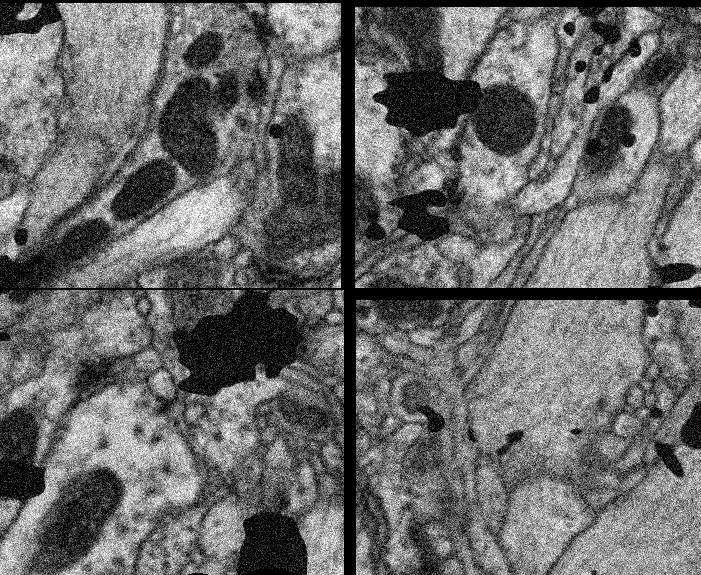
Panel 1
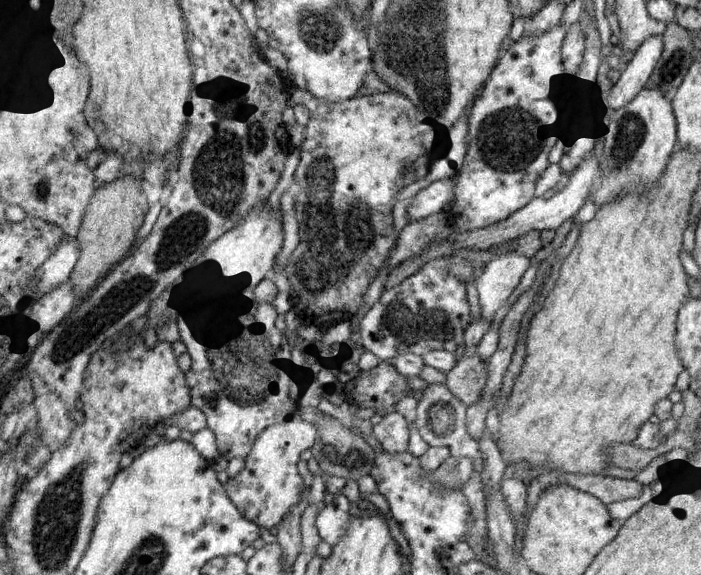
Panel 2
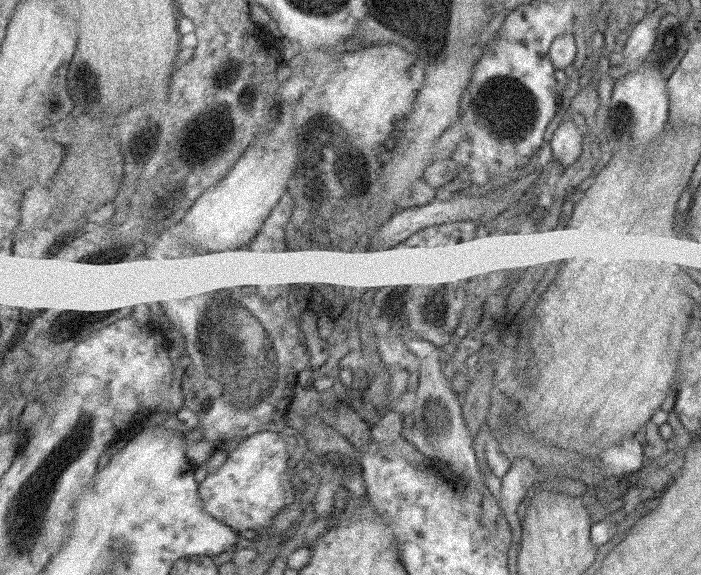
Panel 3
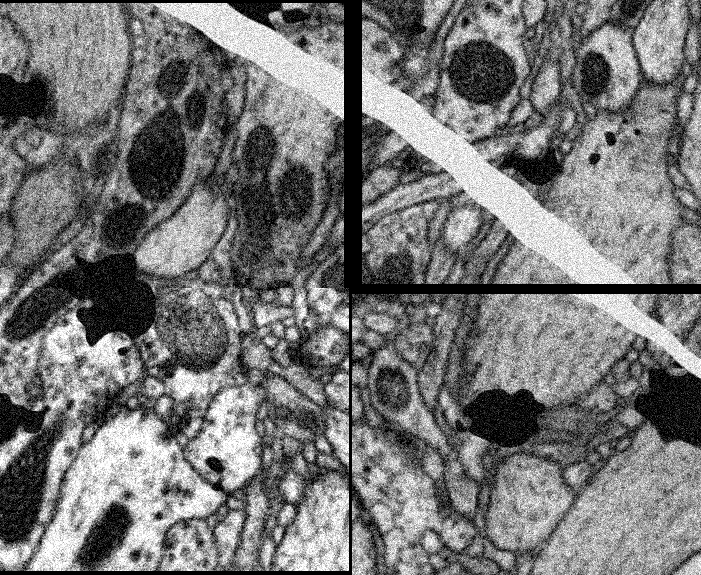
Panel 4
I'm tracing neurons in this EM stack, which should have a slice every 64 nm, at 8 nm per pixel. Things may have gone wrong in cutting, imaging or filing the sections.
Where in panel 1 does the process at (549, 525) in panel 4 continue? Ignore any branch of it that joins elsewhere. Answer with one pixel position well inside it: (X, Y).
(546, 513)

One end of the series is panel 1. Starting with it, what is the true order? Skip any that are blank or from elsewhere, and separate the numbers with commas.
1, 2, 4, 3

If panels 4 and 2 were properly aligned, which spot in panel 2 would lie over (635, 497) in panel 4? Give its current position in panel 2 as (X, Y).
(678, 537)

